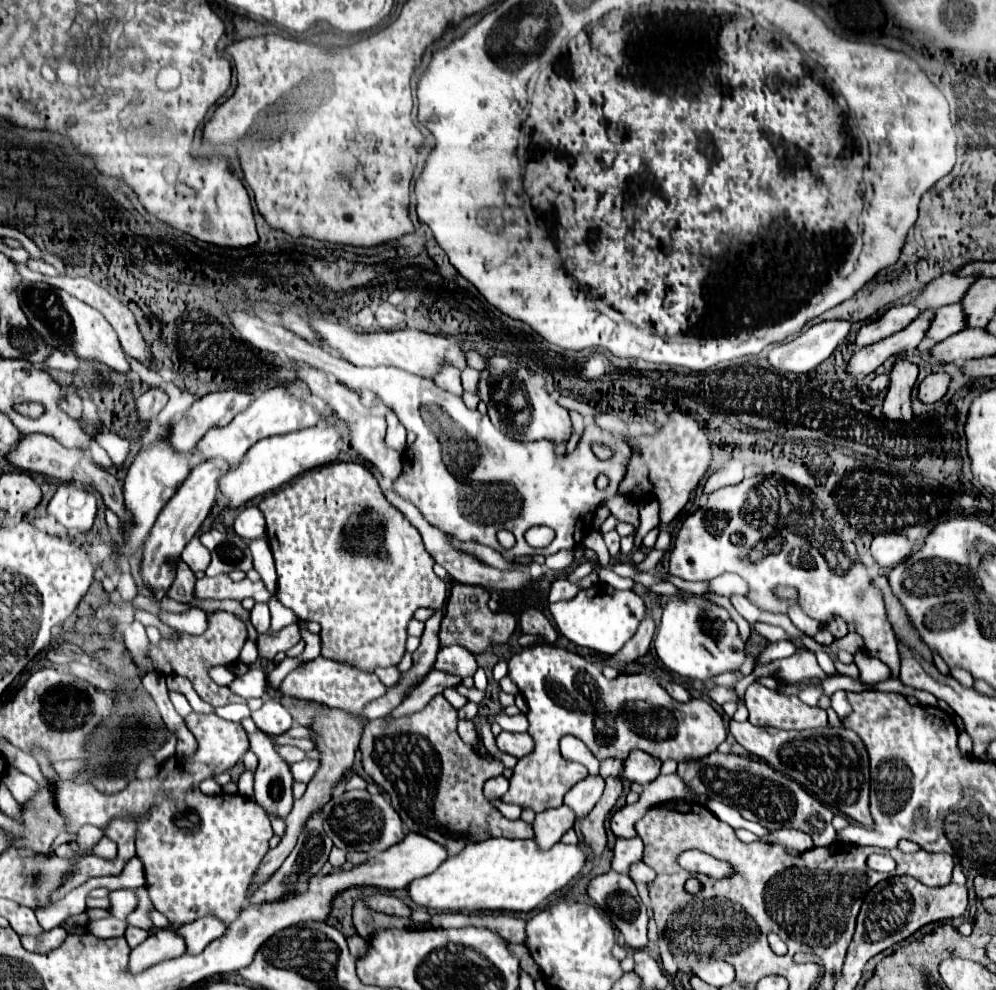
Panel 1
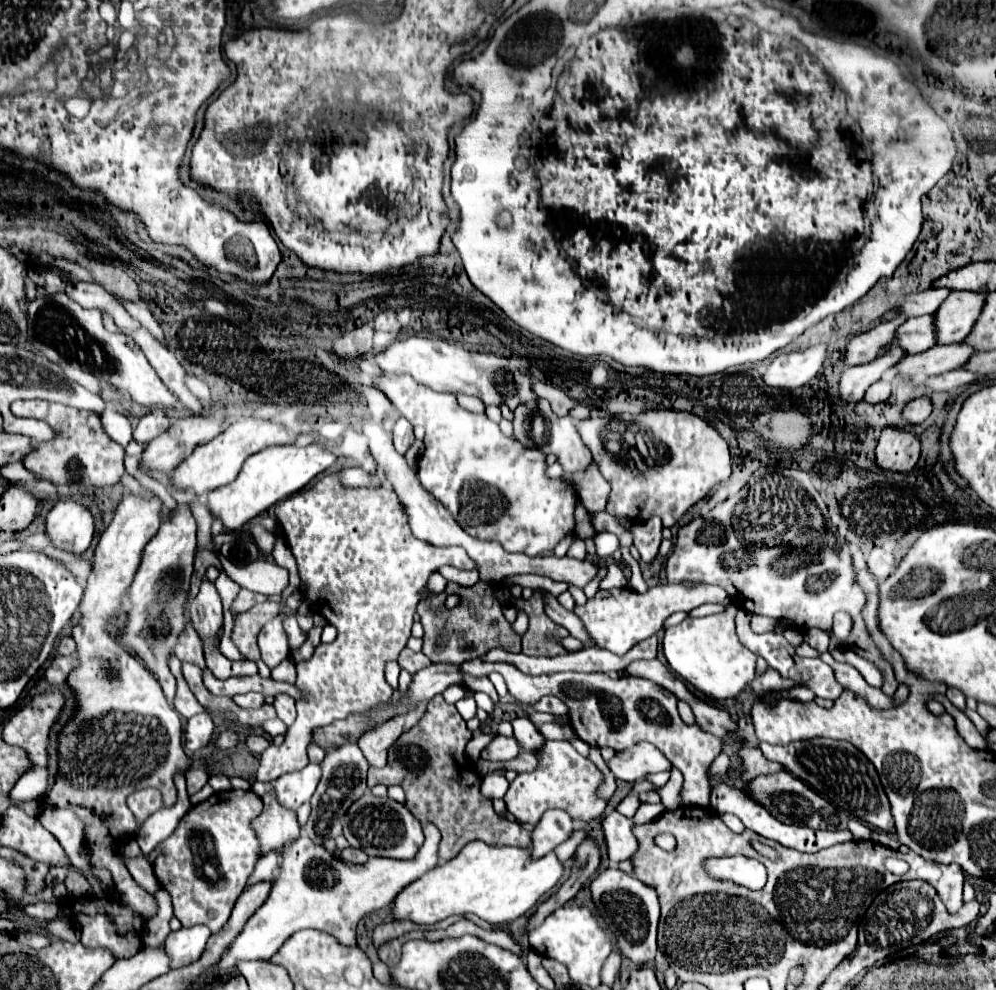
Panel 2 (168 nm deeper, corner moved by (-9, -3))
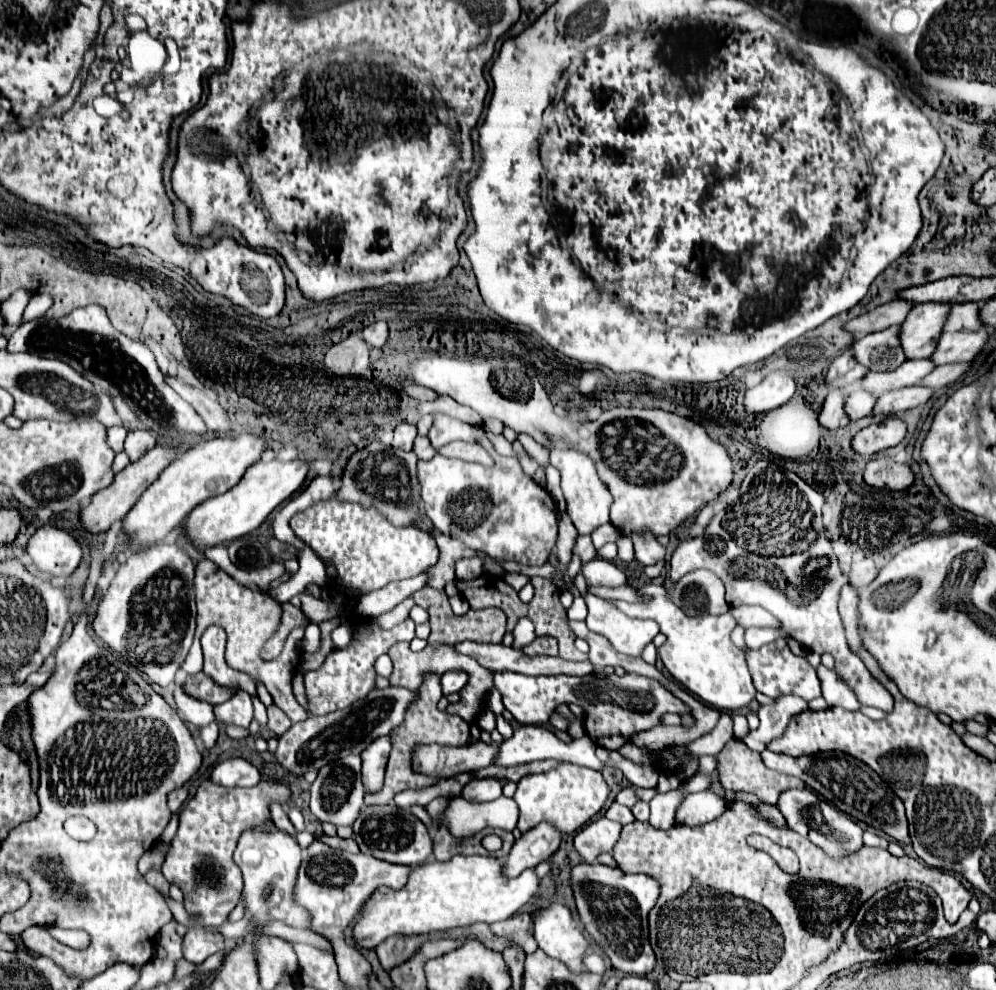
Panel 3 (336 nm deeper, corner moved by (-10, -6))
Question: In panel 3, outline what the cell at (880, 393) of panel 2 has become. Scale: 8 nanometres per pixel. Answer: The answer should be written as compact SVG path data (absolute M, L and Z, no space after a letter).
M852 390L848 396L846 396L846 416L850 420L860 420L864 416L868 416L872 412L872 406L874 406L876 398L872 394L866 394L864 390Z

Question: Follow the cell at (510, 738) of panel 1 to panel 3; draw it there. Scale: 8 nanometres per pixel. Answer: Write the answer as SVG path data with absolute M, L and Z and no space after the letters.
M472 742L466 746L440 746L418 744L412 752L414 770L434 778L450 778L462 772L480 770L494 762L496 748L484 742Z

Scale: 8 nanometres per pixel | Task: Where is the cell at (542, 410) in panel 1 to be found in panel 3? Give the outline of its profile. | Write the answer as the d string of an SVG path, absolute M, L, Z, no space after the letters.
M550 450L550 464L562 474L562 492L566 498L566 512L576 526L578 534L592 534L598 526L610 522L612 494L606 490L604 482L596 474L596 466L590 456L574 450Z

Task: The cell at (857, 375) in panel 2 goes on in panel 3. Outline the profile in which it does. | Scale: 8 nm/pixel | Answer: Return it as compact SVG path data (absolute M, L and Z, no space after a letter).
M830 390L818 414L820 426L824 426L830 432L836 432L838 428L844 428L848 424L848 418L844 414L844 398L846 390Z

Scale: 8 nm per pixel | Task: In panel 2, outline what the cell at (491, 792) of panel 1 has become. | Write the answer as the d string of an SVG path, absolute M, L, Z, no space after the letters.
M489 773L483 777L483 785L481 785L481 793L487 799L501 799L507 793L509 781L505 779L503 773Z

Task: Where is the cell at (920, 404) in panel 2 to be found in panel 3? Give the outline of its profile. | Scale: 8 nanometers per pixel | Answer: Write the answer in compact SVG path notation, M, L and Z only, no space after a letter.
M888 416L882 422L874 422L862 428L852 438L852 450L862 456L880 454L896 446L904 436L906 436L906 424L896 416Z

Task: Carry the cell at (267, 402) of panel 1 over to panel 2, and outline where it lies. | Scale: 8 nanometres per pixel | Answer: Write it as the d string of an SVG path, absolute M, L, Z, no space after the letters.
M243 417L239 421L235 421L227 431L223 431L221 435L217 435L215 439L211 439L205 445L199 445L173 473L173 483L179 489L189 489L195 495L203 495L207 491L213 491L221 485L227 485L231 481L235 481L235 477L241 471L241 465L245 463L247 457L251 457L253 453L271 447L271 445L287 445L287 443L295 443L299 435L289 433L287 427L279 421L273 419L263 419L263 417Z

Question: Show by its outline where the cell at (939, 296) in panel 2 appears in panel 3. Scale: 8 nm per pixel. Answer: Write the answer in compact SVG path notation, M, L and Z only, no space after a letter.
M898 298L890 300L886 304L876 306L870 312L864 312L862 316L848 320L844 324L844 332L852 336L864 336L870 332L878 332L878 330L886 330L896 324L902 324L902 318L906 318L910 306L912 302L906 302L906 300L898 300Z

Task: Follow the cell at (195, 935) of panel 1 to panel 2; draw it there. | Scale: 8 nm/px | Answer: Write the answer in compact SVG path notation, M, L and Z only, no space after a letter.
M205 925L171 931L165 939L165 951L169 951L169 957L173 959L173 969L181 969L199 961L209 937L211 931Z

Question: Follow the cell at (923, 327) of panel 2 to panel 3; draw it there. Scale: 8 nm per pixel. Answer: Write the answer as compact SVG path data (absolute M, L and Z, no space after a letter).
M898 326L856 338L852 344L852 354L856 362L876 372L894 370L906 360L902 348L898 346Z

